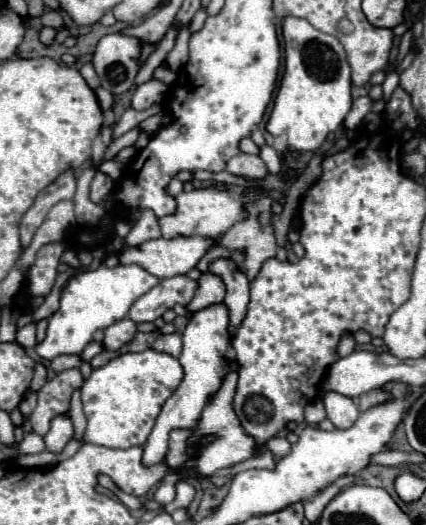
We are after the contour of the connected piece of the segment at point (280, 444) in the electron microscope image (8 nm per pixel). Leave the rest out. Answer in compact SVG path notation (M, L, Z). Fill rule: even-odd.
M271 437L269 441L263 443L263 447L269 449L275 455L275 459L281 459L283 455L289 453L289 441L285 437Z

